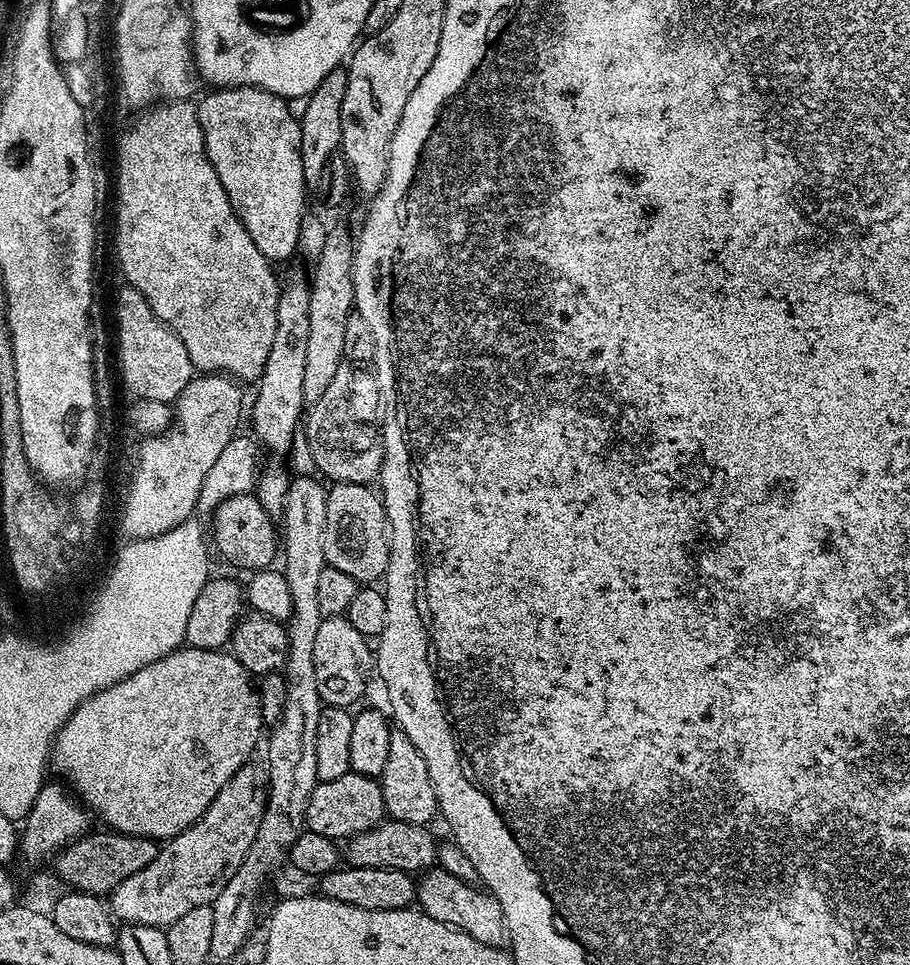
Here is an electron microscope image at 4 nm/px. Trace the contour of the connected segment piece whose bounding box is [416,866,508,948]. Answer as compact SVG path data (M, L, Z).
M433 866L419 877L416 886L416 904L419 911L425 912L430 918L443 924L451 924L453 928L470 934L470 938L478 938L478 942L486 946L505 947L508 927L498 898L494 898L491 892L483 887L466 883L444 868Z

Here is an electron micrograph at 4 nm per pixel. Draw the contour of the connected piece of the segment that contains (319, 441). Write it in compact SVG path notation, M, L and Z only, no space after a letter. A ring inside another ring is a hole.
M347 363L338 366L337 374L330 381L330 386L322 398L311 405L306 412L306 435L310 450L313 452L315 471L321 477L329 476L329 481L338 484L367 484L371 485L379 477L380 467L384 465L384 437L371 424L363 424L354 418L354 410L350 410L350 382L353 369Z

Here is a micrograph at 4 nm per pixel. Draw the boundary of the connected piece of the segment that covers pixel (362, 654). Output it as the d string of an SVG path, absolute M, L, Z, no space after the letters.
M329 616L321 619L318 635L314 637L314 678L318 682L318 694L321 701L329 708L351 709L352 704L359 705L364 691L368 688L368 679L374 676L374 652L369 641L344 616Z

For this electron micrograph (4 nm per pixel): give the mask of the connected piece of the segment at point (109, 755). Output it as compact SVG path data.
M181 646L175 652L158 658L158 662L150 662L150 666L142 666L125 680L111 684L101 692L95 692L86 698L72 712L72 717L62 727L52 742L50 764L61 781L70 785L71 791L78 797L79 803L89 813L100 815L101 825L107 826L113 832L125 832L127 836L145 836L157 842L167 842L179 832L185 832L214 802L218 790L238 774L243 764L253 759L252 751L260 740L260 728L265 727L264 719L260 716L260 697L253 677L237 661L228 650L202 650Z

